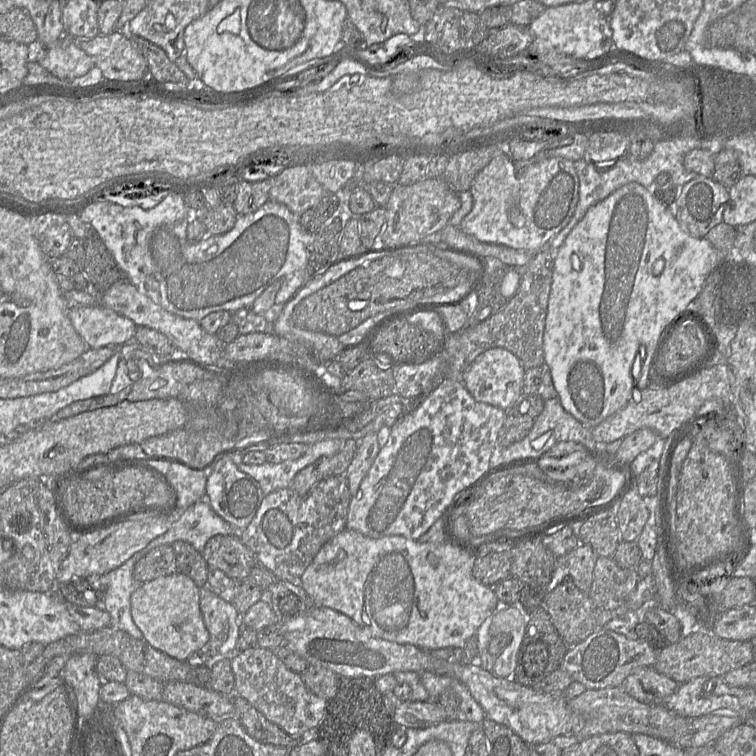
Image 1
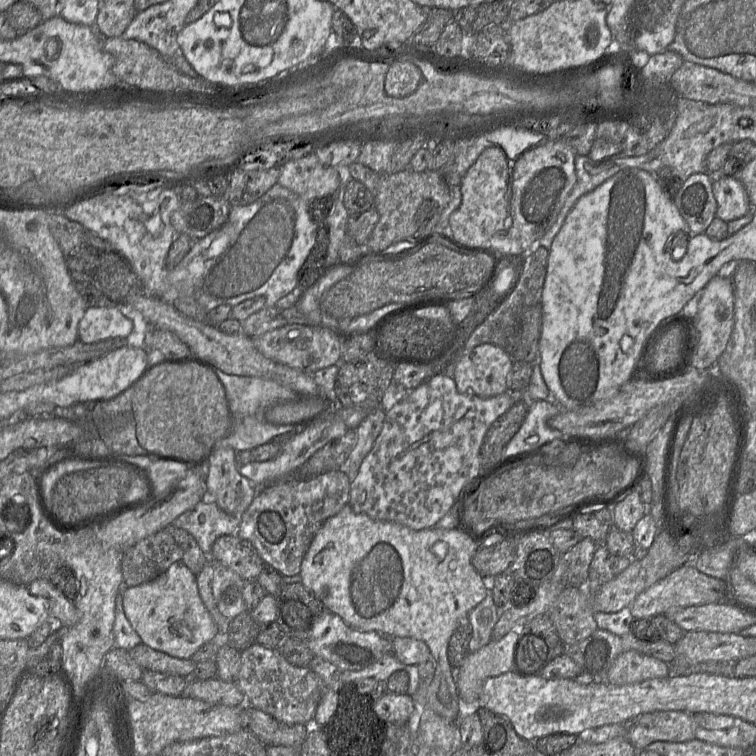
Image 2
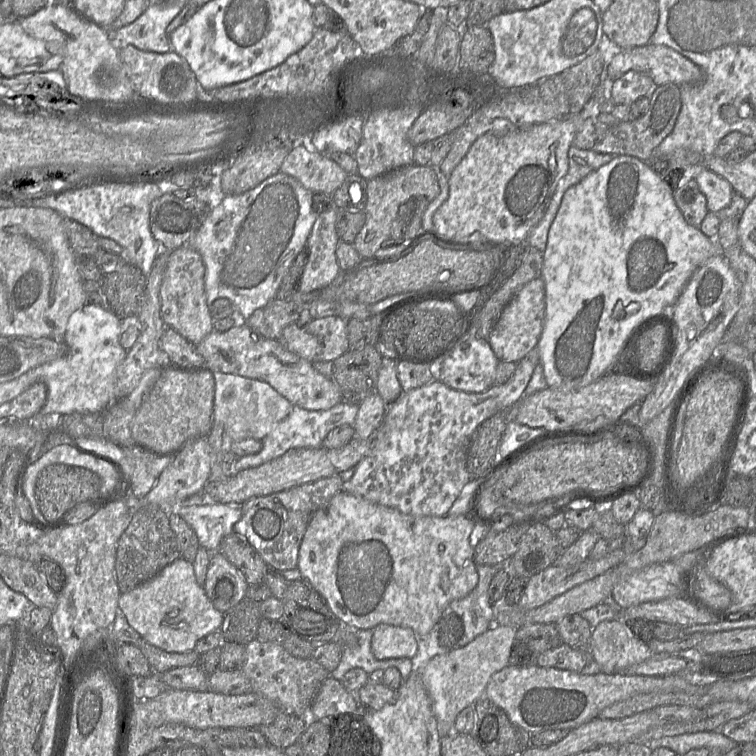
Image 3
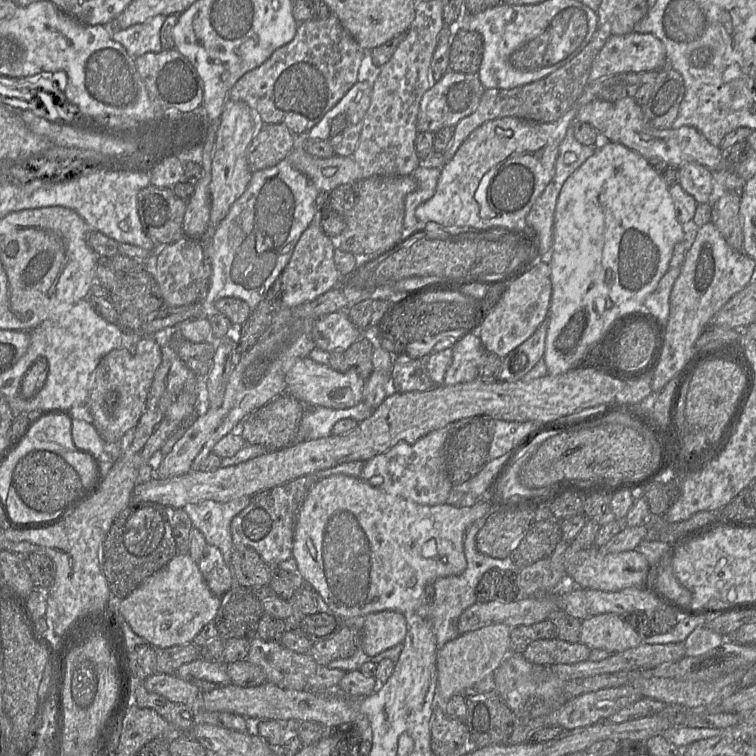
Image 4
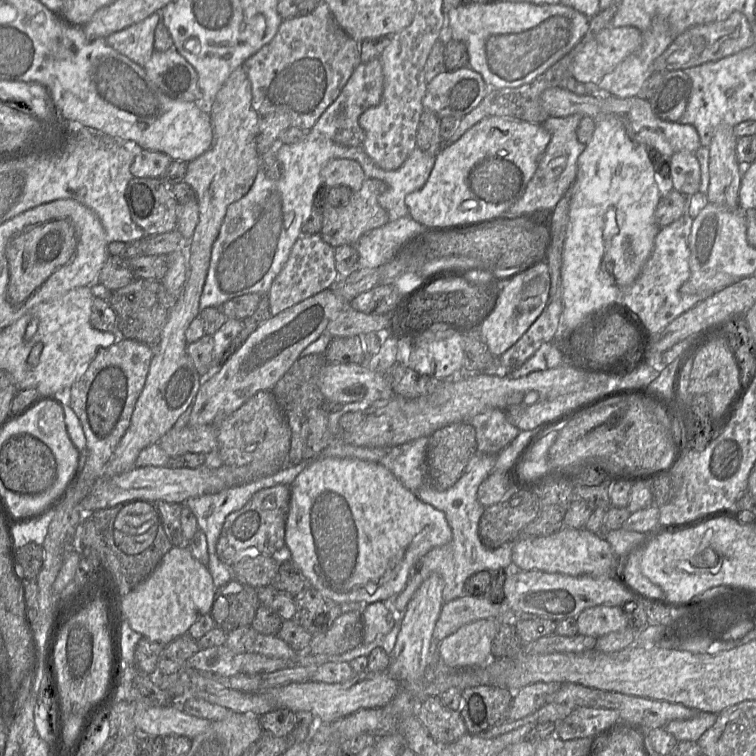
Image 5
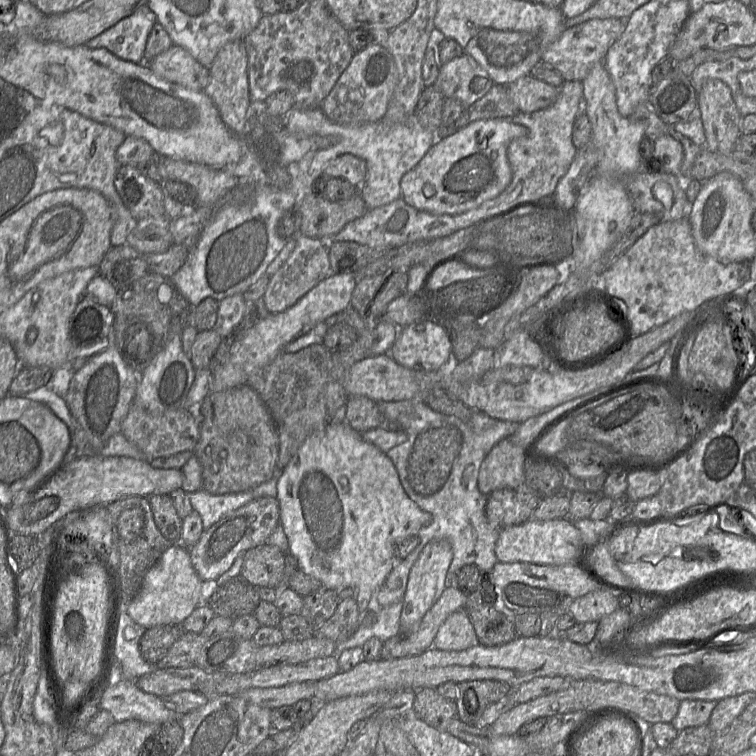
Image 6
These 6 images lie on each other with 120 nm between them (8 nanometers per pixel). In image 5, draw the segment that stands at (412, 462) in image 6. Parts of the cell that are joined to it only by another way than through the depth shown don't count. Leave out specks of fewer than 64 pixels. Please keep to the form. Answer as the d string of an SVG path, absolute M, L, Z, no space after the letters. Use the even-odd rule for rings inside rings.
M469 422L447 425L428 438L426 484L438 491L453 486L462 476L469 460L478 452L476 430Z

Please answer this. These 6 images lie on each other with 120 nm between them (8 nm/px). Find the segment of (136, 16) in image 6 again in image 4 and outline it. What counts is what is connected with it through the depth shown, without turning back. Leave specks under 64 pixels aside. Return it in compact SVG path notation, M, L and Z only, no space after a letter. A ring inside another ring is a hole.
M156 15L146 22L114 33L111 38L121 44L132 58L148 52L161 52L160 29L165 19L165 15Z

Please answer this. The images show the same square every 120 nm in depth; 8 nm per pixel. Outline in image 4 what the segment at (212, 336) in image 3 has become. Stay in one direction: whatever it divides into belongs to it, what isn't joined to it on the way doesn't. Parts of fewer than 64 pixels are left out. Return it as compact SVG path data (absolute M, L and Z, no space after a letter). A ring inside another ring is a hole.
M311 358L298 359L286 372L286 390L305 406L322 406L333 409L353 407L363 401L366 380L355 372L338 372L329 365L319 364Z

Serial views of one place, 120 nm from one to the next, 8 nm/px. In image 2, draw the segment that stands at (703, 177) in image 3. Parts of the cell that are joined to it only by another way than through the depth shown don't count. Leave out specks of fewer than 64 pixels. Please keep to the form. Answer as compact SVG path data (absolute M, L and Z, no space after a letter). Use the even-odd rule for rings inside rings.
M714 176L712 189L717 202L716 217L724 222L741 218L749 211L748 194L737 177Z

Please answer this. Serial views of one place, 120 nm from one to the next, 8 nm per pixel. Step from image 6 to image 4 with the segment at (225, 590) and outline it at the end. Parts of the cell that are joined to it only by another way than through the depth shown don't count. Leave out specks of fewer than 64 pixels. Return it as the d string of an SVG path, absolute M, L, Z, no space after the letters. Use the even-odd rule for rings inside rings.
M234 585L220 597L220 607L214 619L219 637L253 639L263 615L262 603L252 588Z

